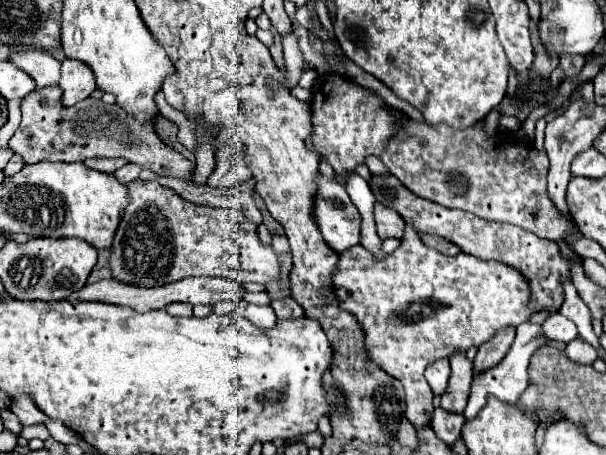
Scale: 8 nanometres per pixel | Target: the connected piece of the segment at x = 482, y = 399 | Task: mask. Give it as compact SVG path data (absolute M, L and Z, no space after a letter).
M523 322L523 326L517 326L517 336L515 336L511 348L507 350L507 354L503 356L503 360L497 366L487 368L485 372L479 372L479 370L473 368L473 384L471 384L471 392L469 392L469 400L467 400L467 408L465 408L463 416L467 420L475 418L479 414L479 410L487 404L487 398L489 396L497 396L501 402L515 406L517 400L521 398L523 390L527 388L527 366L529 366L529 358L545 342L547 342L547 338L541 334L541 326L539 324Z

